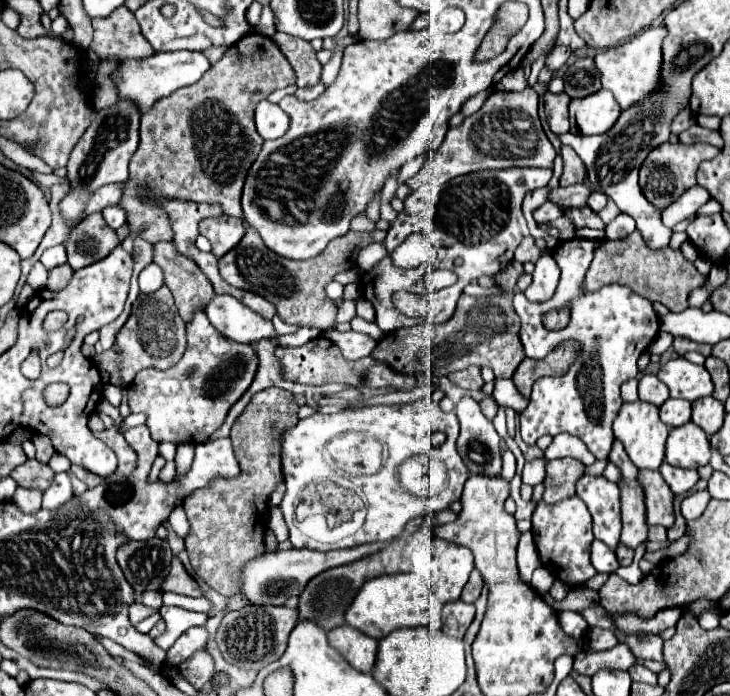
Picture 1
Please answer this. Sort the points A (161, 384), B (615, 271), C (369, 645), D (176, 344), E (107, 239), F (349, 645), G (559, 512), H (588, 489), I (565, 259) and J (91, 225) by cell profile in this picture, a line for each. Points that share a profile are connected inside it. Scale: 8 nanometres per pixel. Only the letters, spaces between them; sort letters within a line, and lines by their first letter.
A
B
C F
D
E J
G
H
I

